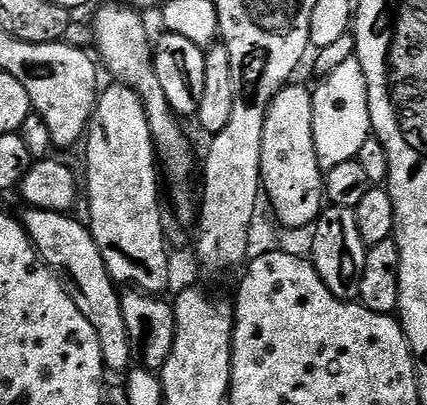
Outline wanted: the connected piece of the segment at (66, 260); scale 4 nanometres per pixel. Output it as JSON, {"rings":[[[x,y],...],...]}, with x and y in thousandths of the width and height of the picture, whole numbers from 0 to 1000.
{"rings":[[[70,516],[63,523],[56,558],[63,580],[70,583],[70,598],[94,622],[94,637],[110,659],[133,672],[148,691],[166,689],[173,696],[171,743],[234,832],[246,904],[293,919],[295,894],[309,886],[309,859],[286,770],[281,719],[244,654],[244,635],[234,635],[234,615],[215,585],[208,558],[199,548],[180,551],[164,526],[87,516]]]}

